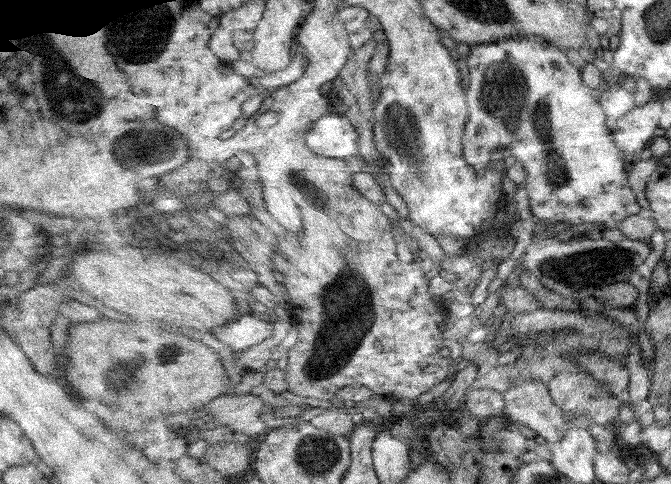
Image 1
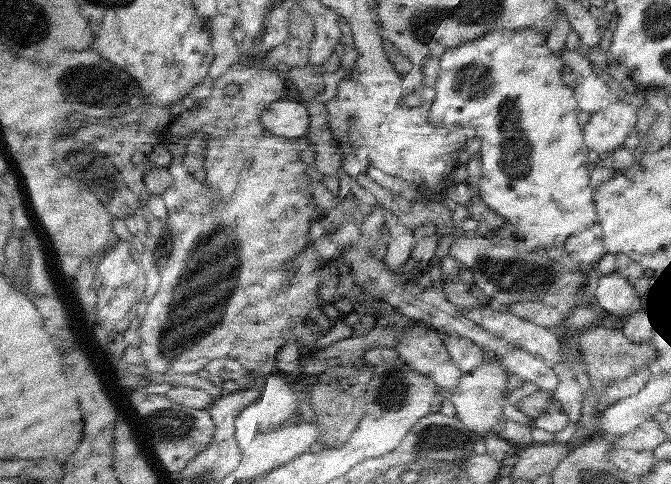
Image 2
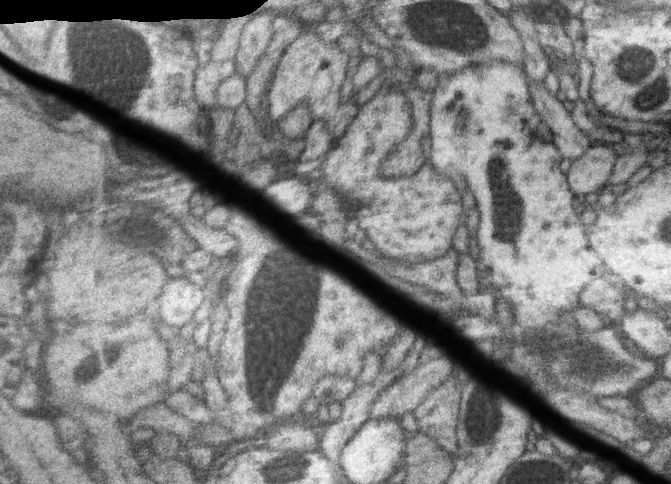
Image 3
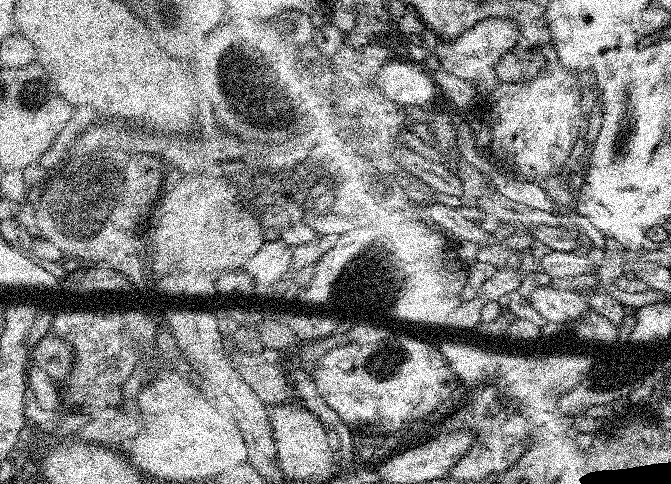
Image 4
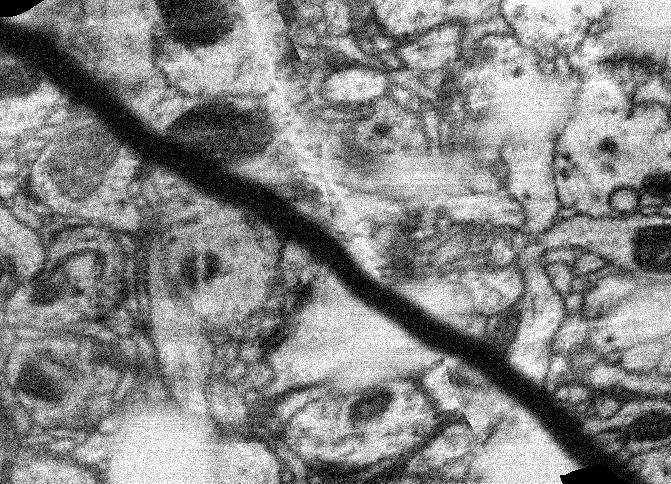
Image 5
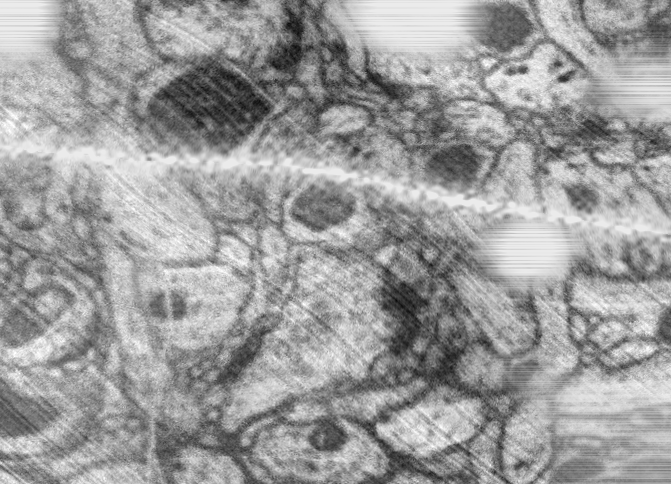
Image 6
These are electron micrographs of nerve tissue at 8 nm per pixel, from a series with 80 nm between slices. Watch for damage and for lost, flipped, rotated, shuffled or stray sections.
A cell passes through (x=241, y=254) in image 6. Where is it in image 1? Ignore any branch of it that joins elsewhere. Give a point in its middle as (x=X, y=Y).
(x=251, y=331)

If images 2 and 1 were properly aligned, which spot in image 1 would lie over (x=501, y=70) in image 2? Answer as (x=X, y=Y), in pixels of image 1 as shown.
(x=523, y=76)

